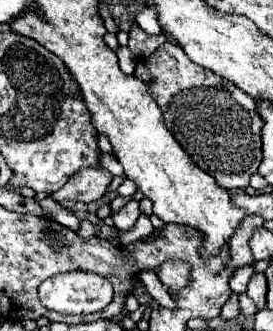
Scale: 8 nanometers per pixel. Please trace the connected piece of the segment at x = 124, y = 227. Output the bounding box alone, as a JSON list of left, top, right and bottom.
[113,199,139,231]

